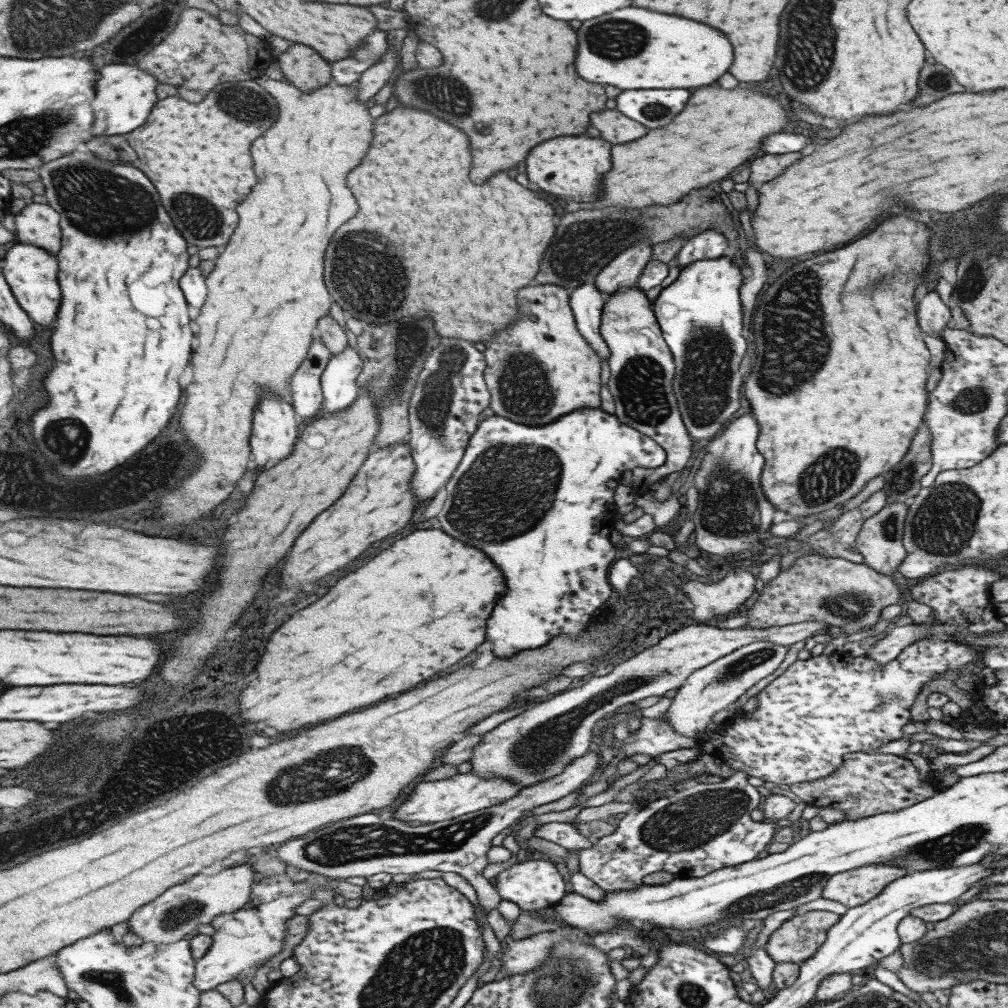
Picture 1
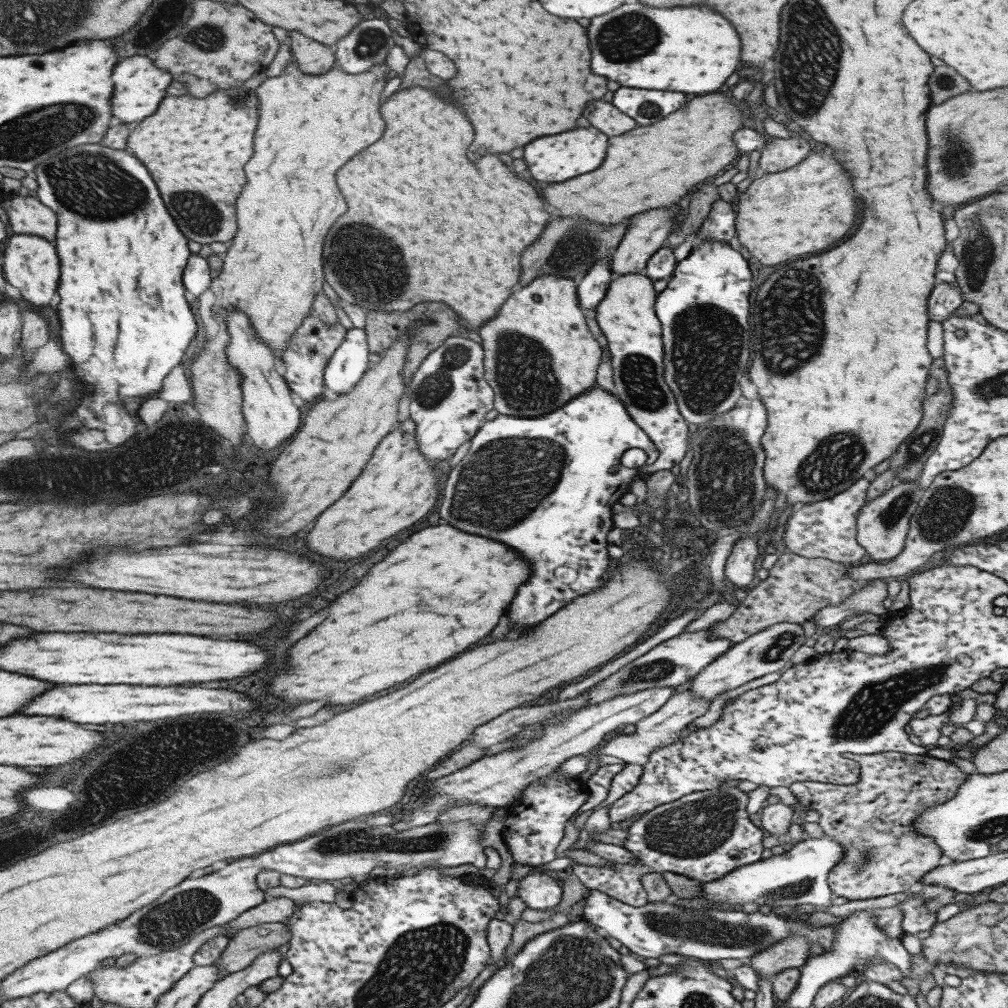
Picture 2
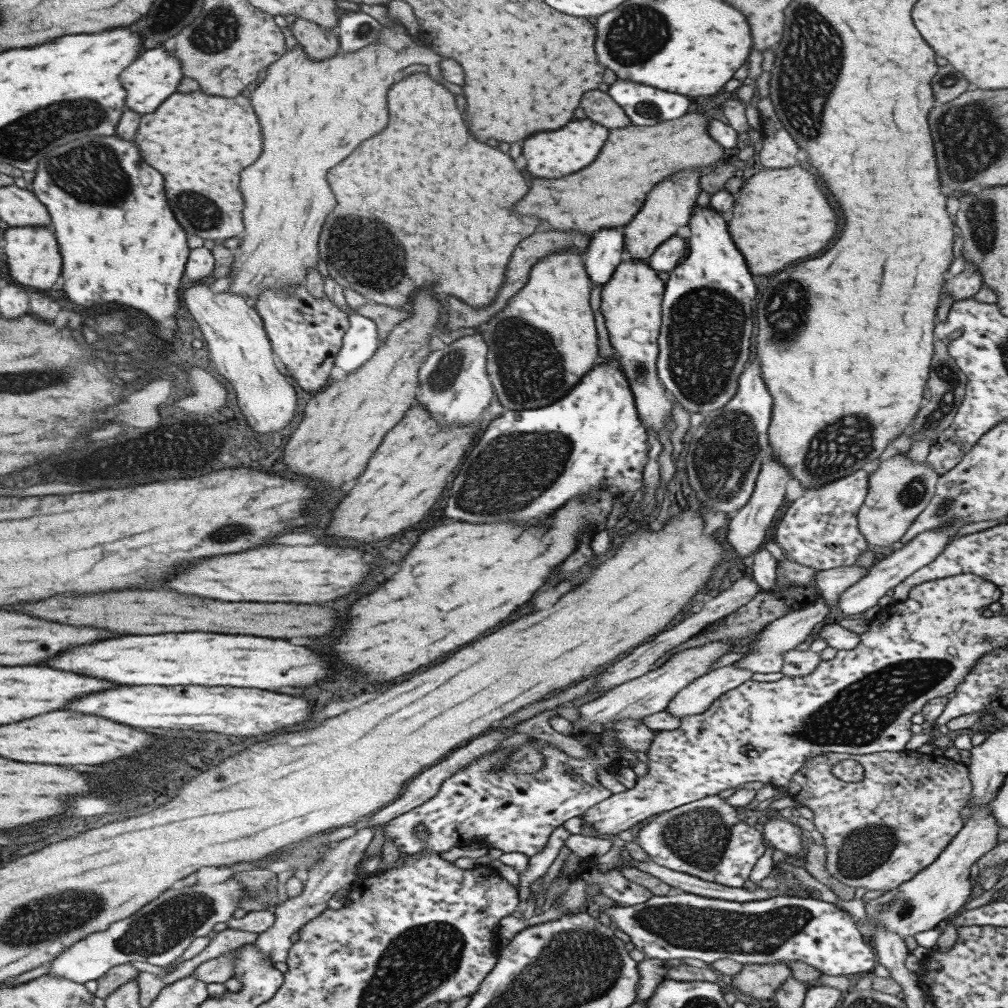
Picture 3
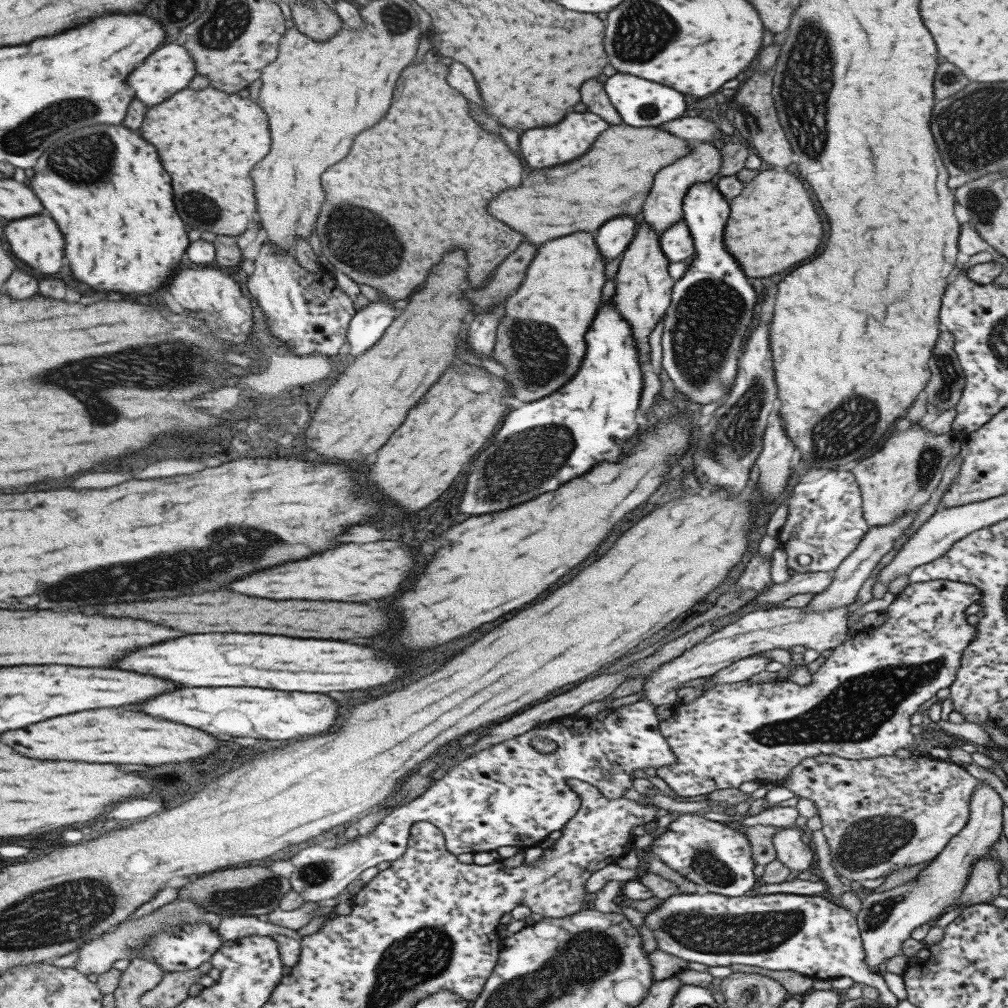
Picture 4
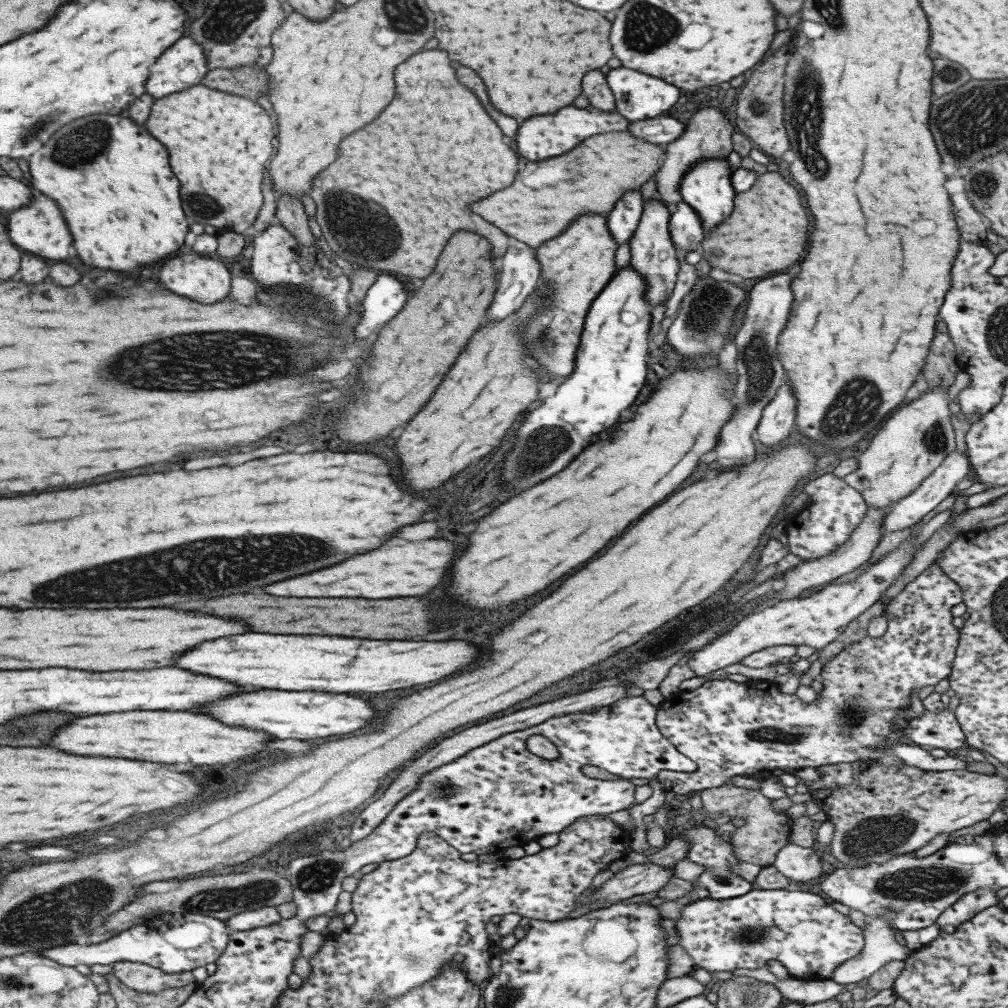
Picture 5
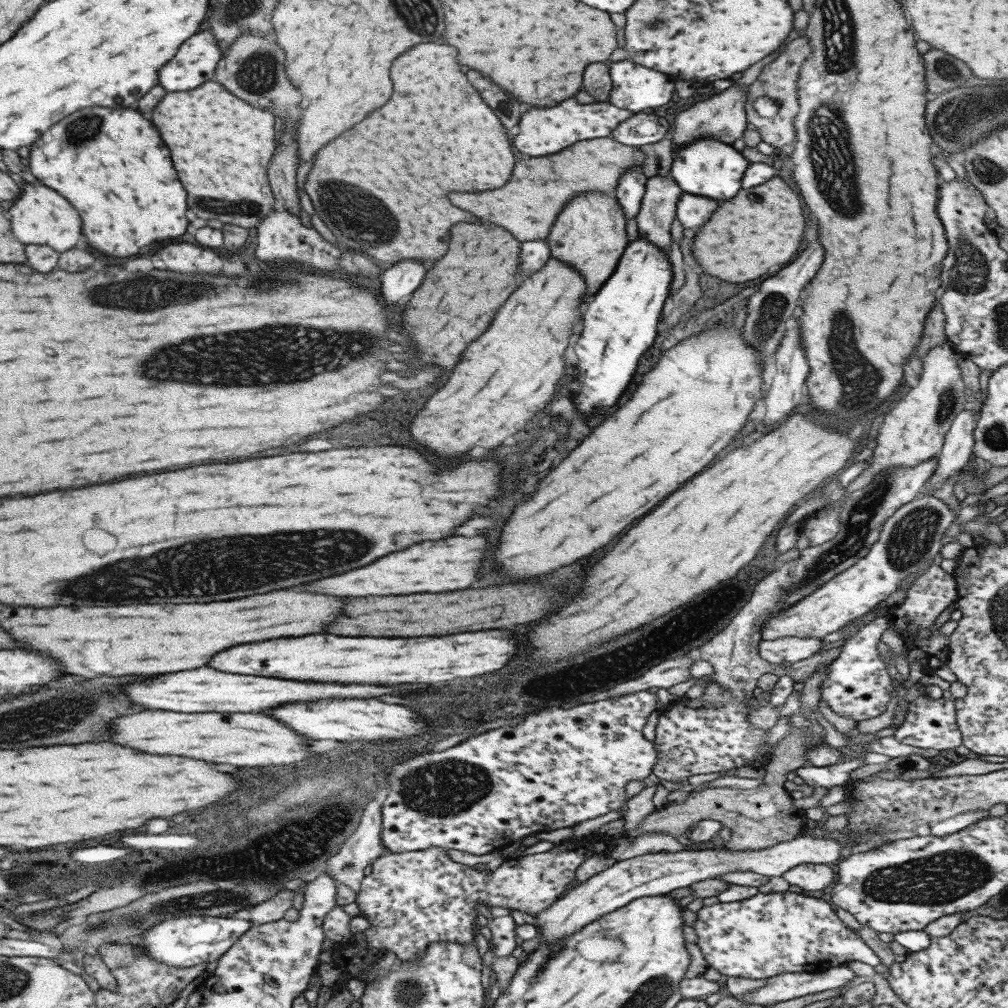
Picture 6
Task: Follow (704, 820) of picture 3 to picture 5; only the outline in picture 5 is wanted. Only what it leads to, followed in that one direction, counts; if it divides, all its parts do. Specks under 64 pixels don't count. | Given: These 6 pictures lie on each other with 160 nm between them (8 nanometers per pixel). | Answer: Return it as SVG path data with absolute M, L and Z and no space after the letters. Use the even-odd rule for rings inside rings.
M703 825L681 830L681 834L687 840L687 855L685 855L685 860L705 867L703 874L699 875L696 881L701 888L705 888L709 892L709 898L717 900L735 898L749 892L753 888L753 884L743 880L743 878L736 874L733 875L730 871L730 868L735 863L739 863L733 857L731 842L724 841L721 835L716 836L713 829L707 826L703 827Z

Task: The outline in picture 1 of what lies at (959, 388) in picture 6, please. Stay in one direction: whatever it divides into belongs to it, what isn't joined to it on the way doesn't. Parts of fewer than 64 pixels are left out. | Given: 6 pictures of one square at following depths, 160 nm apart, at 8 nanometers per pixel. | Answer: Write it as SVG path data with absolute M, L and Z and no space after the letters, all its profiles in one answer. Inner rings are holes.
M908 503L885 504L875 514L866 518L854 540L854 548L862 556L862 562L879 574L893 578L897 575L897 565L905 558L906 552L902 545L904 518Z

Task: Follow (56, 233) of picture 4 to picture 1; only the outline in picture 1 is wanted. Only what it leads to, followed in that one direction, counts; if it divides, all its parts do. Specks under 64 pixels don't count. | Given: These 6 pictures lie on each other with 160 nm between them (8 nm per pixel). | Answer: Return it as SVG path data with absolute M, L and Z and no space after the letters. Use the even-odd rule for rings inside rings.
M19 242L15 243L5 254L2 254L2 257L4 275L19 304L37 324L55 329L63 298L58 258L39 246Z

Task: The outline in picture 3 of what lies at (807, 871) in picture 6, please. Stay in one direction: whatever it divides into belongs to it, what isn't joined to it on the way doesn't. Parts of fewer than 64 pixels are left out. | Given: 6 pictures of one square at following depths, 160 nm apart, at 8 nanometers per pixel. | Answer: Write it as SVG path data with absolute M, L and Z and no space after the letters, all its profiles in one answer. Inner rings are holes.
M780 817L767 818L763 823L758 823L762 839L769 841L774 850L795 857L801 852L801 828L794 822L787 822Z

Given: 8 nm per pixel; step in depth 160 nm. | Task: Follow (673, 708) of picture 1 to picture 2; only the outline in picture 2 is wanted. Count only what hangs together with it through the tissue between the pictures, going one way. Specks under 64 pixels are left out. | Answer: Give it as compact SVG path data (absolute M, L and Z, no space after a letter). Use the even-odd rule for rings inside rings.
M791 621L773 623L770 627L757 631L755 634L745 638L745 640L734 643L725 653L713 659L713 662L710 662L695 674L687 691L691 691L696 697L711 702L717 694L721 694L725 690L737 688L737 686L753 680L753 678L783 670L783 664L791 658L793 652L805 640L803 628L800 624Z

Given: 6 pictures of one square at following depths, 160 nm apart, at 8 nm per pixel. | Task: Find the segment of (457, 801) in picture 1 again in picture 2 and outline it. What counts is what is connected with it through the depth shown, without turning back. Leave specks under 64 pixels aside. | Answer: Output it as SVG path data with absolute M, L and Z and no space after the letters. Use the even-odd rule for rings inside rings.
M651 687L645 690L620 694L608 698L601 704L583 707L575 714L567 716L561 726L549 726L539 740L533 740L521 748L504 750L493 756L479 757L475 762L465 766L452 774L428 782L421 795L421 803L431 796L429 803L418 811L413 811L407 820L400 820L391 825L397 832L433 823L436 816L442 813L451 803L477 803L480 808L490 806L493 808L506 807L513 799L517 799L521 790L525 790L531 782L549 775L565 760L586 755L597 746L602 739L618 733L625 725L636 723L656 712L674 693L673 687Z

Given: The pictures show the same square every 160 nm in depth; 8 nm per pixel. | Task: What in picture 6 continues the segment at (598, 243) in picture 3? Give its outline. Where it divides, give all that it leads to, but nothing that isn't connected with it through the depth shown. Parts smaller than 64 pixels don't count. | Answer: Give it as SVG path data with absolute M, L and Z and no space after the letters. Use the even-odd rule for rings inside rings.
M641 167L628 168L617 179L613 196L624 212L625 222L638 213L645 185L646 176Z

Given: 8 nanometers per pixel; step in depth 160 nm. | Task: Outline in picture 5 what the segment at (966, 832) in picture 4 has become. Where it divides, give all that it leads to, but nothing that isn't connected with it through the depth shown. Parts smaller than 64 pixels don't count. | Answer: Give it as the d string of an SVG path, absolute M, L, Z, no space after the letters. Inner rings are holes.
M866 916L862 929L864 945L857 956L838 964L830 974L836 984L852 987L854 983L871 976L883 964L891 960L904 961L911 950L895 941L893 928L884 916Z

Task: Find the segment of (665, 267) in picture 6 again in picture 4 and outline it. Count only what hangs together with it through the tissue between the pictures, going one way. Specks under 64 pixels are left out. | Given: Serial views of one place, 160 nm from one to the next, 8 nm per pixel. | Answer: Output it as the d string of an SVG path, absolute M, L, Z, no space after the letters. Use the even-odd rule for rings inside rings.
M613 301L600 304L589 328L584 334L585 356L582 365L575 374L561 385L553 394L529 402L517 410L511 410L501 428L497 430L493 444L487 446L473 462L471 474L467 476L465 492L457 510L461 514L489 514L515 504L521 504L537 494L555 490L559 484L585 474L599 460L617 462L625 452L623 446L629 446L631 438L637 434L635 412L639 406L639 395L642 388L642 368L637 362L637 352L632 330L628 322L622 319Z

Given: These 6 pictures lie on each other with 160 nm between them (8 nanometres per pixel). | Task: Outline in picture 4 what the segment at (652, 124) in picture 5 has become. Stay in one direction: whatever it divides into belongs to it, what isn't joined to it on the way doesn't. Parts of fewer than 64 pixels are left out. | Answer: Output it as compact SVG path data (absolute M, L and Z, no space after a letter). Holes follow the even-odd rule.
M677 118L673 122L663 122L661 126L657 126L677 138L685 140L715 142L717 138L721 138L721 131L713 126L713 123L701 118Z

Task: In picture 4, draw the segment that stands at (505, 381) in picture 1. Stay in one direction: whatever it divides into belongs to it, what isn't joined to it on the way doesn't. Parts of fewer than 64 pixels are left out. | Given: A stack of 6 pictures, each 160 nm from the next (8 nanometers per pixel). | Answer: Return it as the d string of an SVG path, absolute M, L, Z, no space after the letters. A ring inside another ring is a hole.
M575 232L575 234L567 234L560 239L552 239L549 242L543 242L537 250L537 254L533 256L533 260L525 271L524 279L522 280L520 287L509 295L503 302L504 315L501 317L501 322L497 324L496 342L494 343L492 358L497 364L503 367L504 374L500 376L505 378L509 384L511 384L511 396L519 398L519 400L525 400L525 402L531 402L531 400L537 400L537 398L543 398L551 392L555 392L564 385L574 374L575 371L582 365L583 356L585 356L585 341L584 334L589 328L589 323L593 320L597 309L601 304L601 289L606 282L606 276L603 273L605 270L605 262L593 242L593 235L587 234L587 232Z

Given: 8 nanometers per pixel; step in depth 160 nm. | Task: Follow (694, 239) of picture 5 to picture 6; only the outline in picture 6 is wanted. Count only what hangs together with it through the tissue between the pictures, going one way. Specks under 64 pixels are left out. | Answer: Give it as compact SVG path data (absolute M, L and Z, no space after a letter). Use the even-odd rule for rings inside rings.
M682 193L676 204L676 219L683 229L695 228L701 226L715 208L717 208L717 200Z

